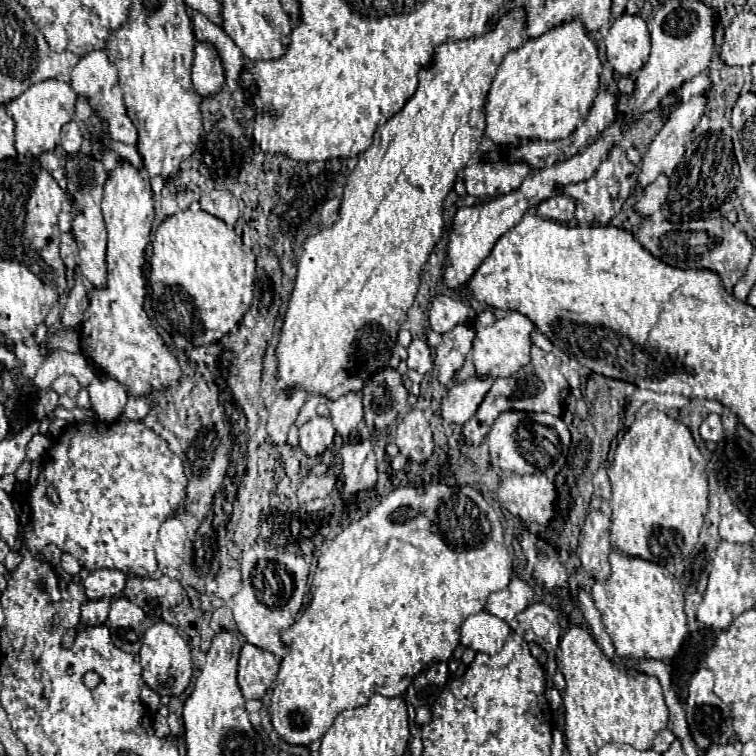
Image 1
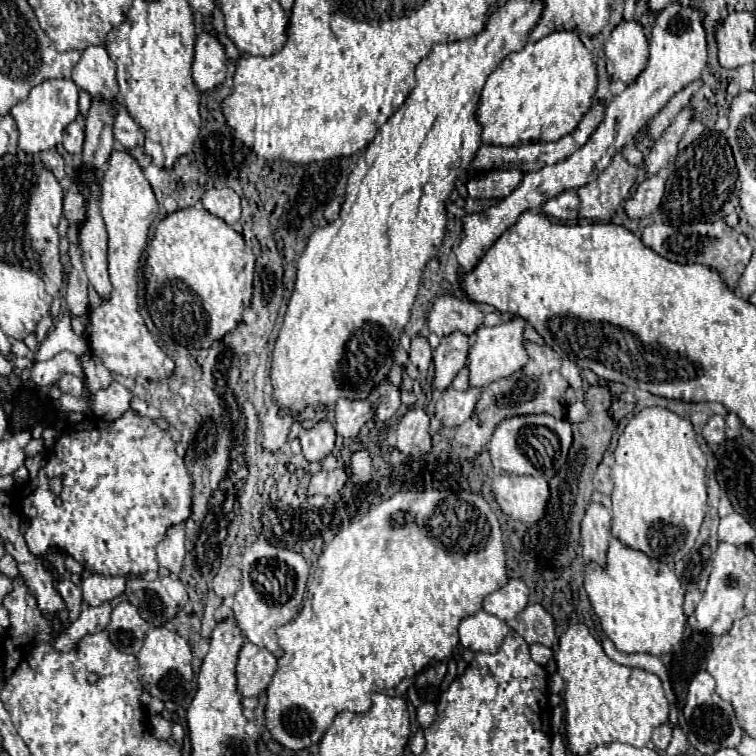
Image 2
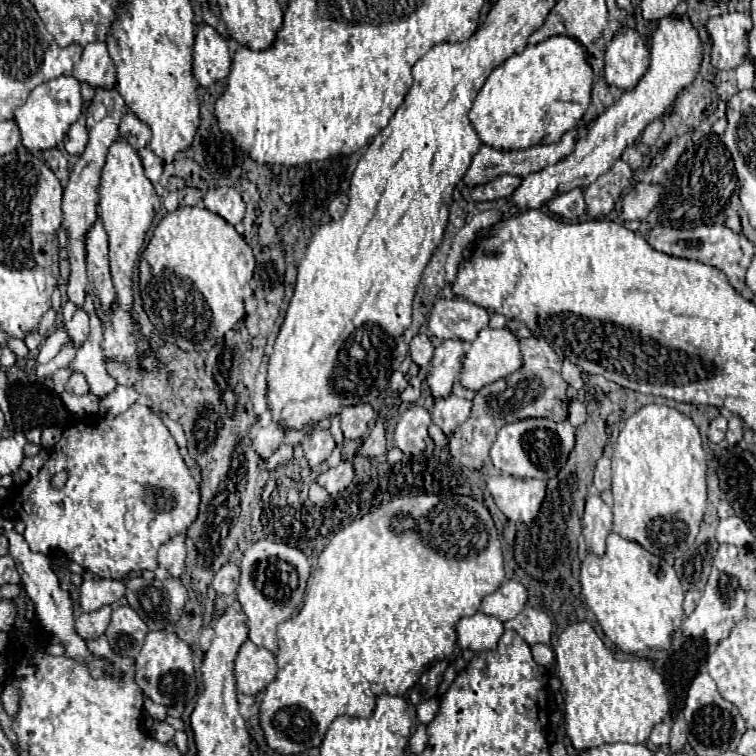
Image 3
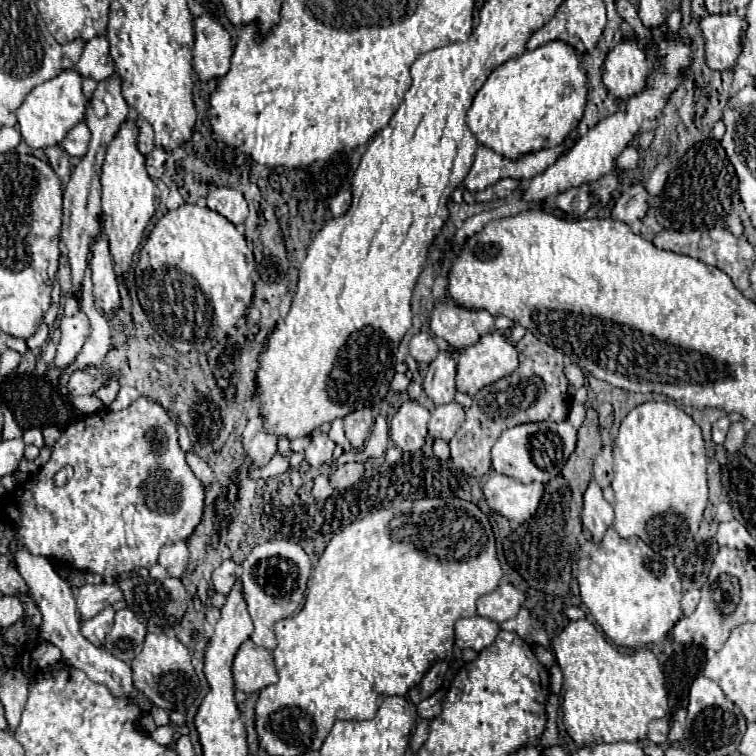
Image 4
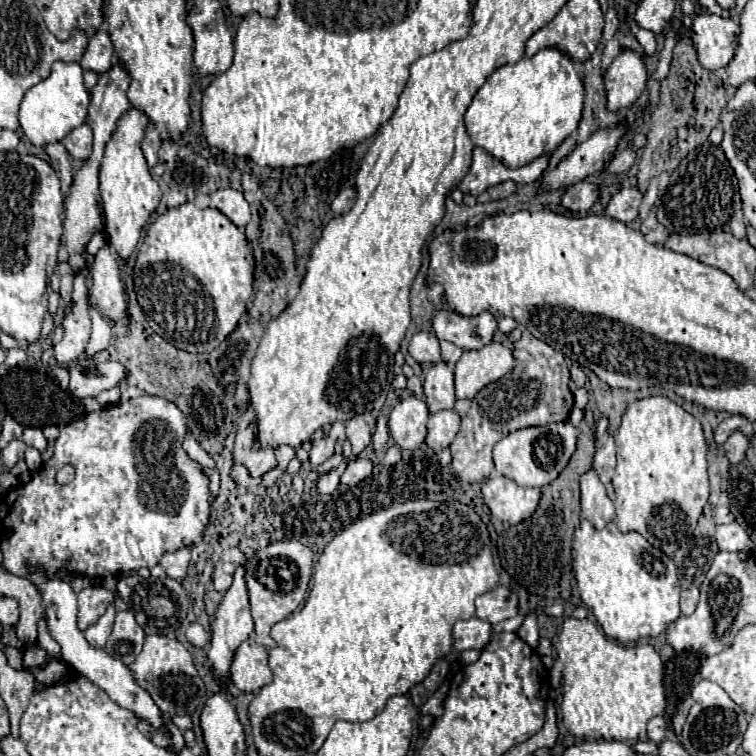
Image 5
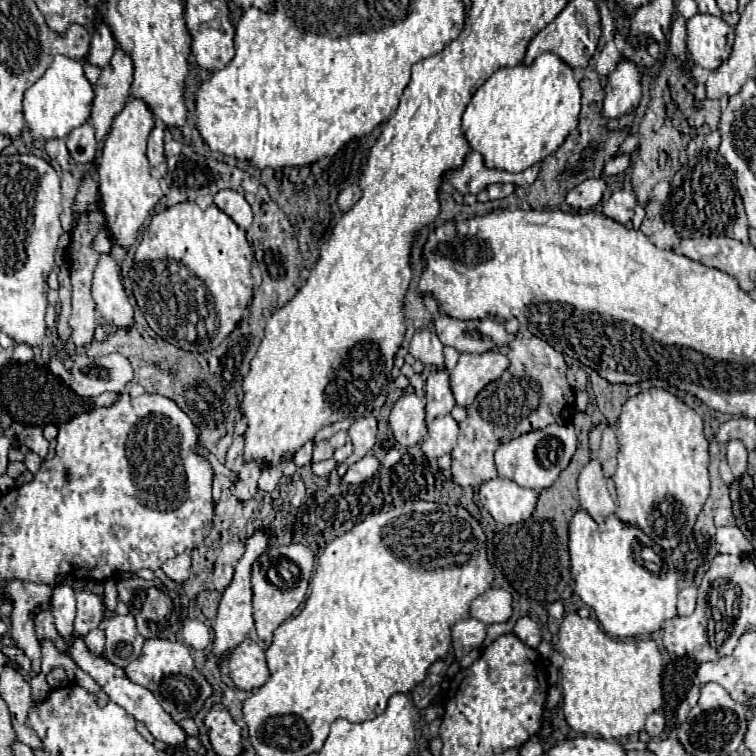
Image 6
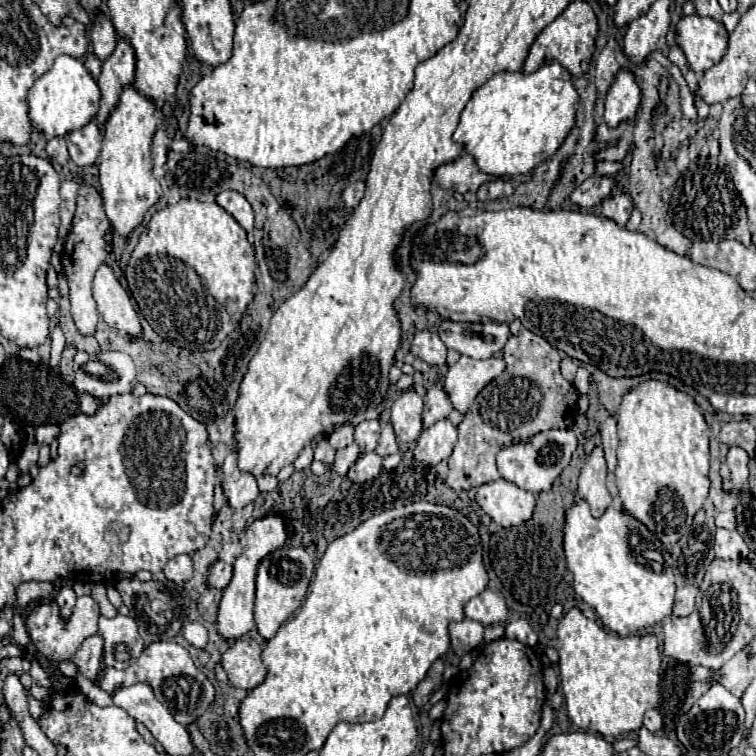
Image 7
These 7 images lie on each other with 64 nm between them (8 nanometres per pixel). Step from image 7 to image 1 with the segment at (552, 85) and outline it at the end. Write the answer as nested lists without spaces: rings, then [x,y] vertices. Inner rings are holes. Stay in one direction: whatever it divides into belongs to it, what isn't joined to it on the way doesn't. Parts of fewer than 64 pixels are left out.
[[[578,20],[552,28],[536,40],[526,40],[502,60],[492,80],[484,106],[484,134],[494,144],[516,144],[516,138],[556,142],[570,136],[596,96],[600,70],[596,44],[588,40]]]

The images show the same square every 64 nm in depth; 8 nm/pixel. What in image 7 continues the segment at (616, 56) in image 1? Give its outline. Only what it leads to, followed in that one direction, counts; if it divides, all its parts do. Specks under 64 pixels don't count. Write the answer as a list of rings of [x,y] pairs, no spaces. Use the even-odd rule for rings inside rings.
[[[620,70],[606,96],[604,122],[610,128],[616,128],[620,122],[632,122],[636,118],[638,106],[640,106],[640,88],[630,72]]]

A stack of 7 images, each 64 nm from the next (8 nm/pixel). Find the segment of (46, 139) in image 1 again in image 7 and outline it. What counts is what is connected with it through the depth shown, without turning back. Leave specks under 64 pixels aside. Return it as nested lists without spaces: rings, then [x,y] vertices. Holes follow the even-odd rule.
[[[58,56],[54,66],[34,82],[28,94],[30,120],[48,138],[66,136],[68,132],[86,126],[96,116],[98,104],[100,104],[100,88],[96,80],[86,70],[84,62],[72,56]]]

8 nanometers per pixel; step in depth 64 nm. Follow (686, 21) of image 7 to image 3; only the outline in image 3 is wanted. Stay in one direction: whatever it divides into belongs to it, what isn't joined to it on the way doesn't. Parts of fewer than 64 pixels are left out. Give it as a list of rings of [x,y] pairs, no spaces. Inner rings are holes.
[[[728,12],[712,16],[706,22],[706,30],[712,40],[712,66],[718,70],[732,70],[746,62],[746,36],[752,28],[748,14]]]

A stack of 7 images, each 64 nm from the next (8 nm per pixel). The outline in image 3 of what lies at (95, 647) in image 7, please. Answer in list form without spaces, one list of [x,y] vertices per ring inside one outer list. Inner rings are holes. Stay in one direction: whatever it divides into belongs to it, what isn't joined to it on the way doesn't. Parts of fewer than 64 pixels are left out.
[[[104,606],[104,608],[90,612],[90,614],[86,614],[86,612],[80,614],[76,620],[76,632],[86,640],[100,638],[110,624],[110,614],[112,614],[110,606]]]

